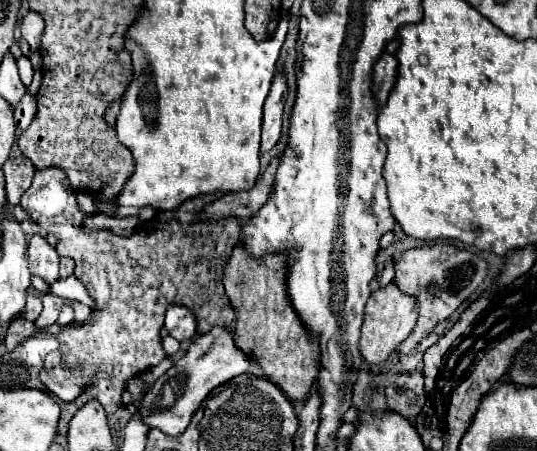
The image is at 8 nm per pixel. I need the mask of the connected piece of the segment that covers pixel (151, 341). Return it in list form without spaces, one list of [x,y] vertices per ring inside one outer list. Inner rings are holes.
[[[41,169],[35,173],[31,187],[21,195],[21,207],[45,233],[59,237],[57,253],[75,261],[75,277],[87,287],[91,299],[99,305],[93,309],[91,321],[83,325],[69,325],[57,335],[61,349],[89,351],[91,361],[95,363],[93,383],[81,397],[71,403],[57,397],[61,407],[57,427],[59,435],[67,435],[73,413],[91,399],[97,399],[107,415],[115,413],[121,405],[125,383],[161,363],[166,354],[159,331],[169,305],[177,303],[189,307],[197,317],[199,333],[207,333],[211,327],[229,325],[235,321],[235,309],[223,289],[223,269],[233,247],[239,243],[239,221],[197,221],[197,211],[219,195],[221,193],[191,199],[177,211],[159,213],[159,217],[143,223],[143,227],[133,235],[119,237],[105,229],[81,229],[87,215],[79,211],[75,193],[69,189],[67,177],[61,169]]]

